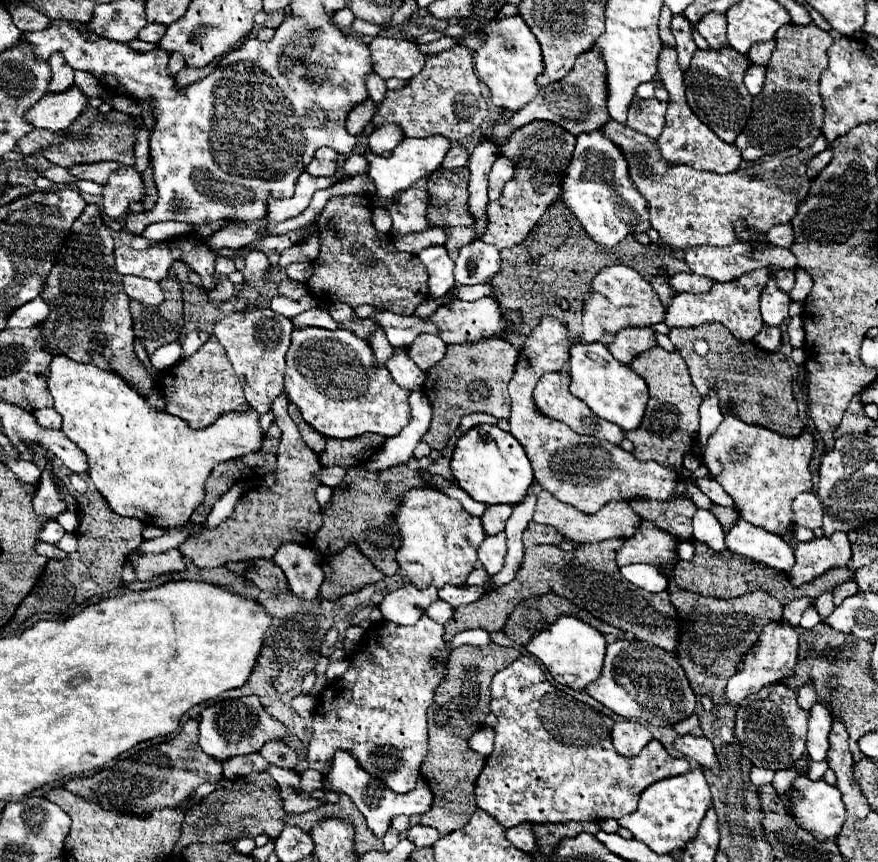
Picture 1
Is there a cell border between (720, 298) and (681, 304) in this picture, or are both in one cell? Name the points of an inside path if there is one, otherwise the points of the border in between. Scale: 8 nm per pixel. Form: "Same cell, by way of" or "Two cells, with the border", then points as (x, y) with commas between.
Same cell, by way of (707, 298)

